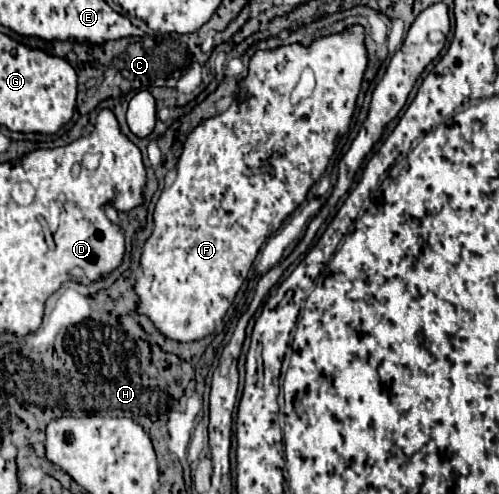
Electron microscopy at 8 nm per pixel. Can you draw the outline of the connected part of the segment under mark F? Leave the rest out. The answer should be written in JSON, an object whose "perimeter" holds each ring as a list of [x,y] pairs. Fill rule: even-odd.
{"perimeter":[[[360,25],[352,27],[352,29],[344,29],[344,33],[340,35],[330,35],[330,37],[322,37],[322,39],[316,39],[310,47],[304,47],[304,45],[288,45],[288,47],[278,47],[276,51],[258,51],[252,61],[250,61],[250,69],[248,69],[248,77],[240,83],[240,91],[238,95],[234,97],[232,105],[212,117],[212,119],[206,119],[202,125],[198,125],[186,139],[184,143],[184,151],[182,151],[182,157],[178,161],[178,177],[174,181],[172,187],[164,189],[158,203],[156,203],[156,209],[154,209],[154,233],[152,237],[146,241],[144,245],[144,251],[142,251],[142,257],[140,257],[140,265],[142,265],[142,275],[140,279],[136,281],[136,291],[138,291],[138,311],[142,311],[146,317],[150,317],[154,321],[154,325],[170,339],[176,339],[176,341],[198,341],[198,339],[204,339],[206,335],[210,335],[214,329],[216,329],[216,323],[222,321],[222,317],[226,315],[228,307],[232,305],[238,289],[242,287],[260,247],[264,245],[264,241],[278,231],[278,227],[284,223],[284,219],[306,199],[308,195],[308,189],[320,179],[320,175],[324,173],[334,149],[336,149],[336,143],[338,143],[338,135],[340,131],[346,133],[348,127],[350,127],[350,119],[354,115],[354,107],[356,107],[356,97],[358,97],[358,91],[360,91],[360,85],[362,85],[362,75],[364,75],[364,69],[366,69],[366,47],[364,47],[364,29]],[[310,67],[314,71],[314,77],[316,77],[316,89],[312,93],[310,99],[304,99],[300,101],[298,105],[292,105],[290,103],[290,95],[296,87],[296,81],[300,77],[300,73]]]}

